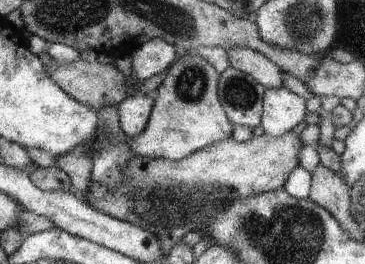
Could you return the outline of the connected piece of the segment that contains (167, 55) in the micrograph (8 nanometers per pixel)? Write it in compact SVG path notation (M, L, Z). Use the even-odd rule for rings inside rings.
M149 40L131 51L133 72L140 80L148 79L164 71L179 53L178 47L167 40Z

